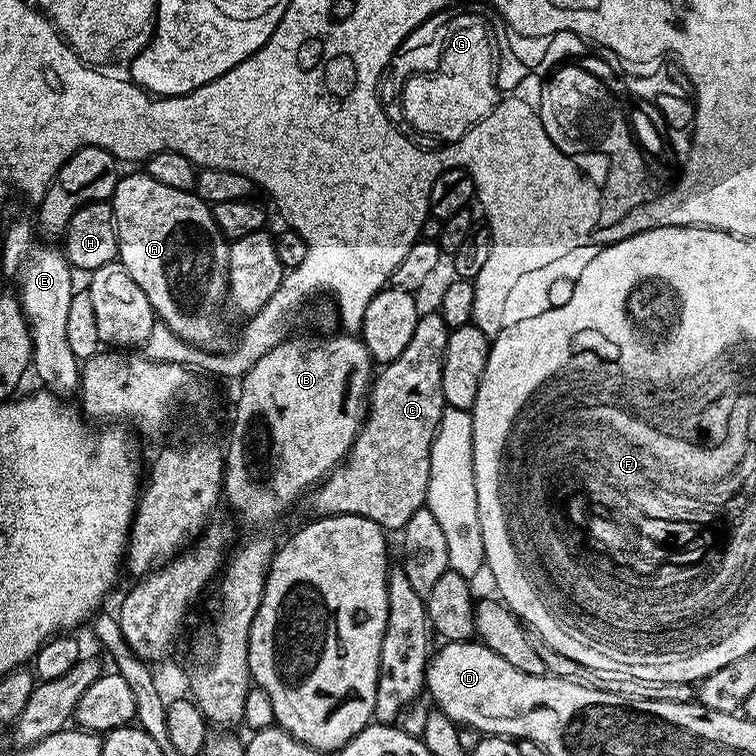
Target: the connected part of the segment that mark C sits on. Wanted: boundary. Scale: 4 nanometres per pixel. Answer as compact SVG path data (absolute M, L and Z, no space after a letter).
M425 311L418 326L414 326L414 338L410 338L406 350L402 350L398 358L379 369L370 389L368 415L356 441L352 443L352 449L343 462L323 482L317 484L307 497L306 505L313 512L313 517L361 516L370 518L379 528L403 530L415 512L425 507L430 482L431 446L446 409L442 394L442 366L449 331L439 311Z

